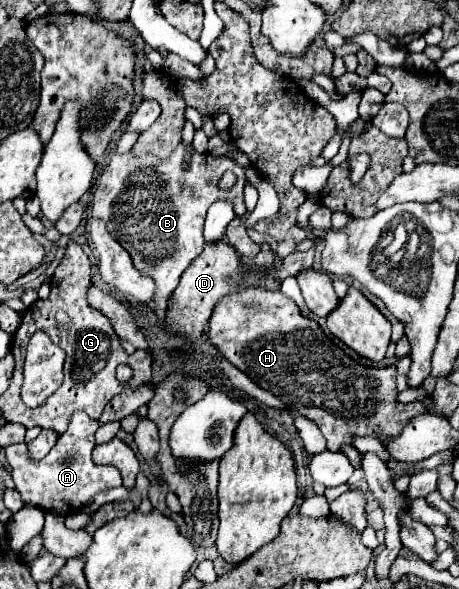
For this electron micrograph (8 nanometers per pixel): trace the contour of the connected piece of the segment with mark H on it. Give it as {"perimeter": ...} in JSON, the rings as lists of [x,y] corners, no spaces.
{"perimeter":[[[242,288],[238,292],[226,294],[216,302],[216,310],[208,320],[208,340],[218,352],[228,358],[238,370],[242,370],[260,388],[270,390],[284,404],[288,404],[296,414],[314,420],[326,438],[326,448],[338,452],[342,444],[350,444],[350,436],[374,436],[374,428],[380,426],[388,436],[398,436],[410,418],[424,414],[422,402],[400,404],[396,402],[396,368],[366,368],[350,360],[318,326],[314,320],[306,320],[296,302],[284,296],[280,290],[270,292],[264,288]]]}

